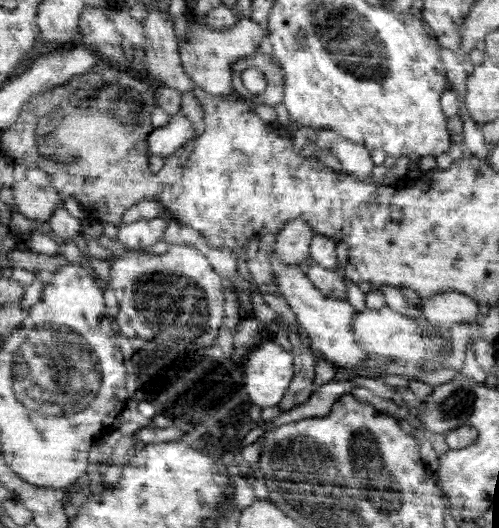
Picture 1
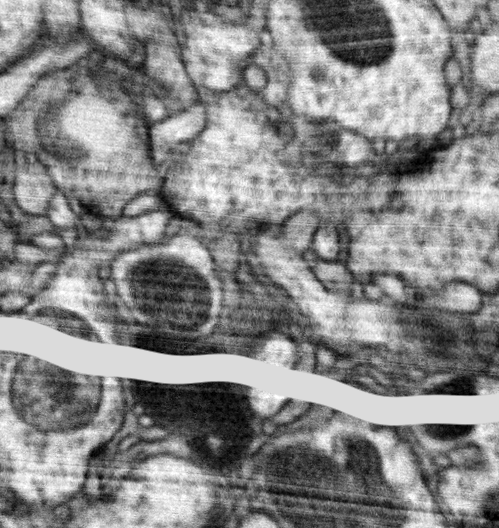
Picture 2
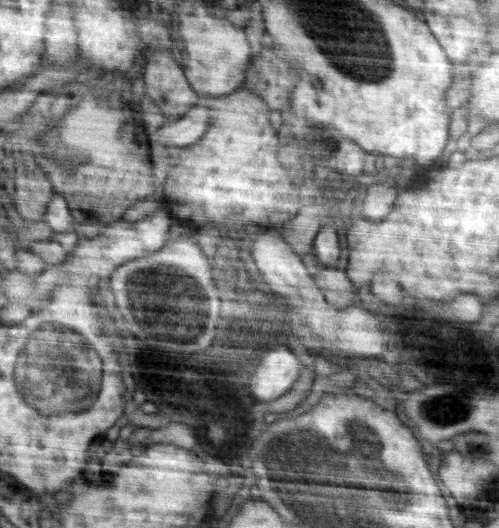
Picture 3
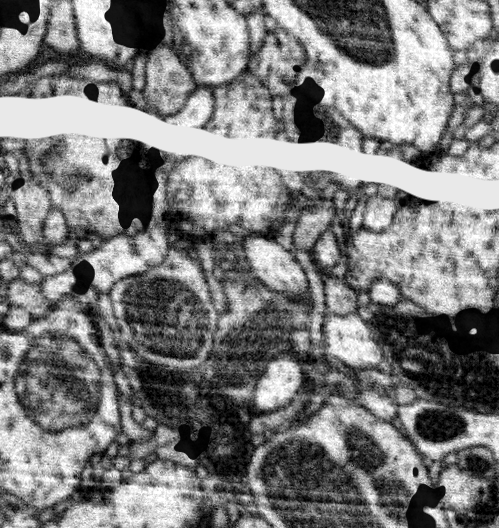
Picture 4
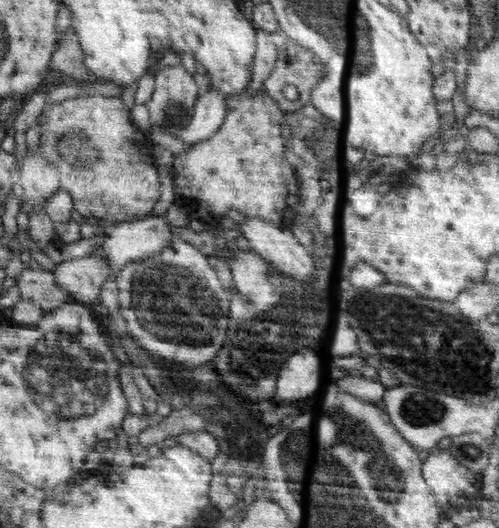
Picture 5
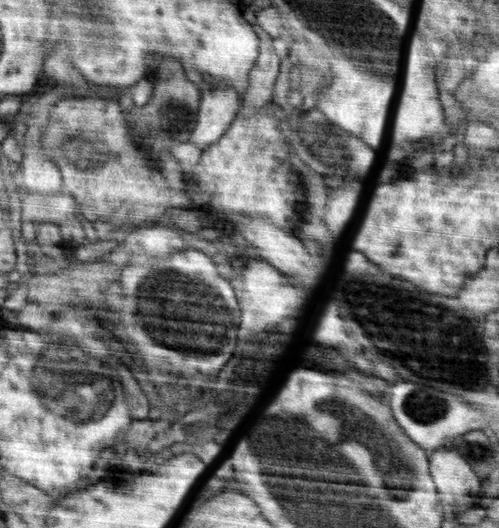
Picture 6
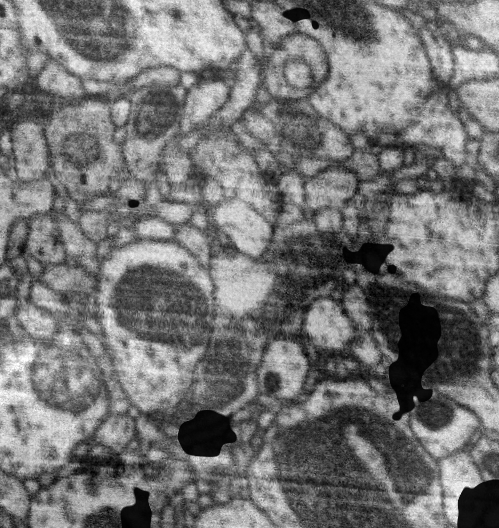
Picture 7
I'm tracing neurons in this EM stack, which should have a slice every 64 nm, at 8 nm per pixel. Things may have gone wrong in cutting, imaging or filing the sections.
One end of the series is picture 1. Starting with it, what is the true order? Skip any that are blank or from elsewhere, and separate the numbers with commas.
1, 2, 3, 4, 5, 6, 7

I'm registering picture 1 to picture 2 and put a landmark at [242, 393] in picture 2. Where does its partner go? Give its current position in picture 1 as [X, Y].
[243, 380]

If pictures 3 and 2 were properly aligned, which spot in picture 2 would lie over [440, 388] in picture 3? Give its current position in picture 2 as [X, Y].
[441, 376]

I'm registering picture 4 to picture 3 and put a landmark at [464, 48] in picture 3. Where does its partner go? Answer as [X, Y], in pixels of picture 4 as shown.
[465, 35]

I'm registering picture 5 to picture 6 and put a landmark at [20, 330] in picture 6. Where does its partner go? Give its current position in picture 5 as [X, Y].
[17, 328]

